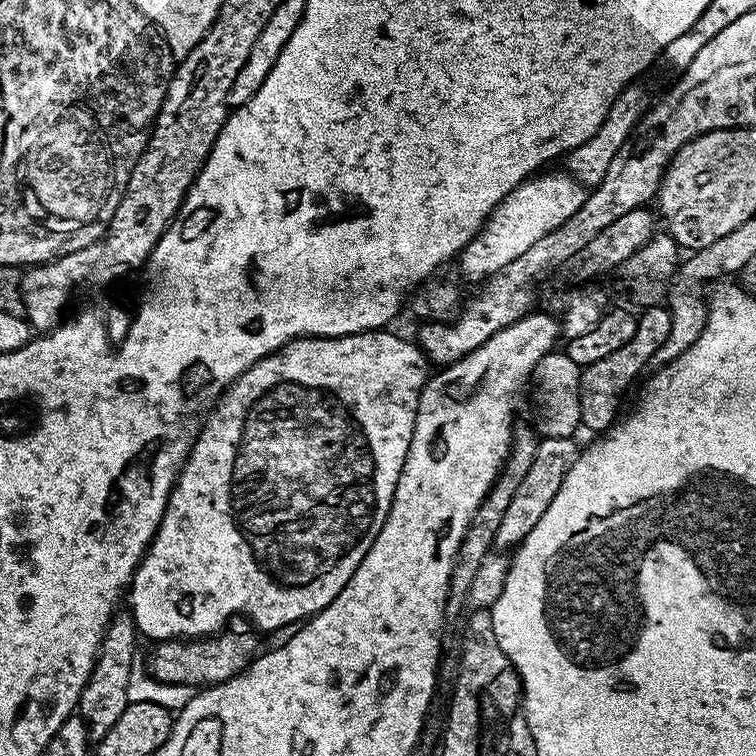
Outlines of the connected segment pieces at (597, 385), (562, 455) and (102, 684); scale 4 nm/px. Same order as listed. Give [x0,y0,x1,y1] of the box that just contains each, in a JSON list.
[[580,306,671,434],[495,438,578,550],[78,611,138,742]]

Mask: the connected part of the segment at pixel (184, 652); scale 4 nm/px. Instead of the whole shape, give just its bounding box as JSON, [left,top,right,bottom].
[150,631,257,686]

